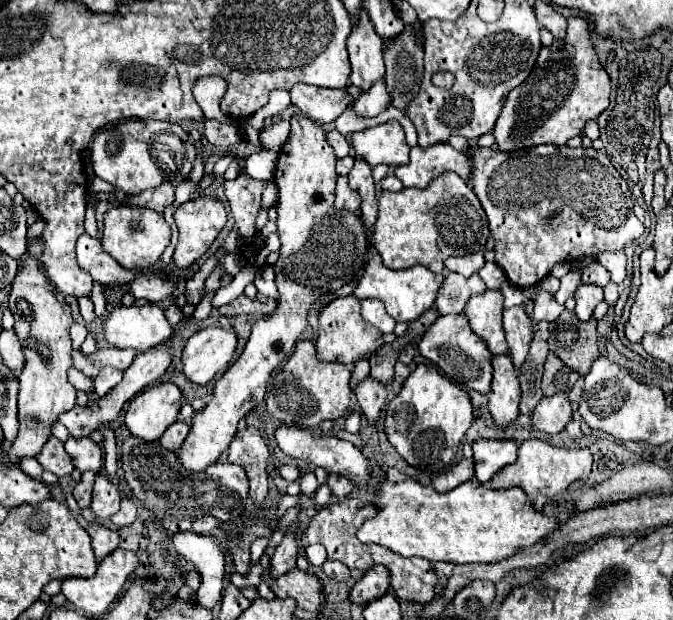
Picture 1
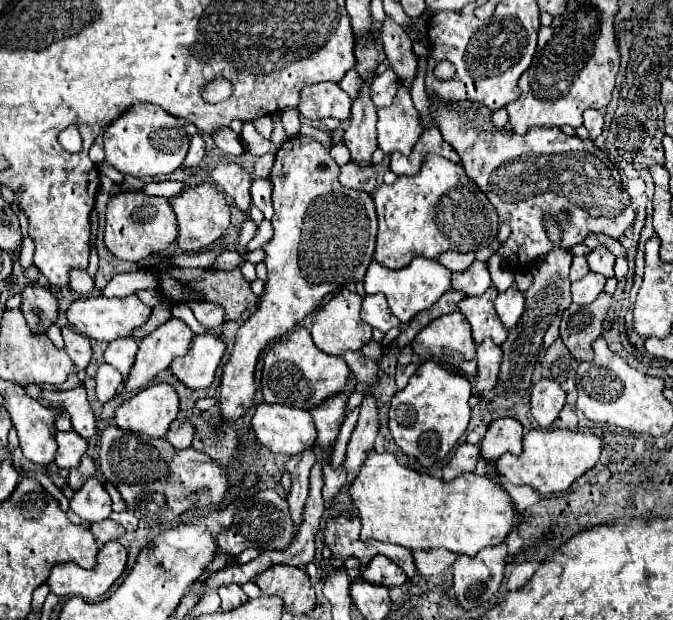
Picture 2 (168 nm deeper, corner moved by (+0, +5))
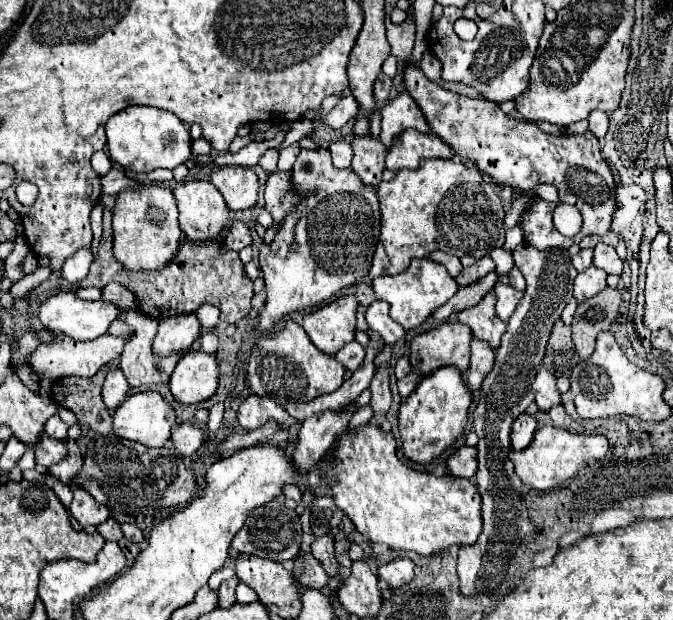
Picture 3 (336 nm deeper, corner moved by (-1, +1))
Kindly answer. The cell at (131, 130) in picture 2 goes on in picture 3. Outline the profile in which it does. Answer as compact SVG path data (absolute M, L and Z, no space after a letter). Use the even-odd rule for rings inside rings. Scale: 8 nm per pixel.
M128 106L116 112L106 124L108 156L112 162L134 172L152 172L156 168L174 170L178 164L190 160L190 132L172 112L152 106Z

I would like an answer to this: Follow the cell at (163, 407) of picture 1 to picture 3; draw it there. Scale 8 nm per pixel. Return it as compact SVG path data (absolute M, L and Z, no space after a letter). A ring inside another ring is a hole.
M138 392L128 396L114 412L114 434L140 442L148 448L160 448L170 438L170 430L176 424L174 408L158 392Z

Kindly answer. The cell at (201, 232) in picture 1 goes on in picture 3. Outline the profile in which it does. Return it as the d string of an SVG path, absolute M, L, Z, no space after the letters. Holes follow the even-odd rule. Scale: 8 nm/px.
M204 180L178 184L174 196L180 210L180 228L192 242L210 242L226 228L230 210L218 188Z

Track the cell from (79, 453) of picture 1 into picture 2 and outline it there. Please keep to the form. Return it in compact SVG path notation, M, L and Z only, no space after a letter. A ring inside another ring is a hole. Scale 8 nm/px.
M57 432L57 454L55 454L55 464L59 468L73 468L79 464L81 456L87 450L87 440L83 440L77 432Z

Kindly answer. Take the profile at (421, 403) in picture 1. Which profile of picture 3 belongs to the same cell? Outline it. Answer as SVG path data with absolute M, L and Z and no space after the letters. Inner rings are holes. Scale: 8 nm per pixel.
M444 366L424 376L422 382L416 386L416 390L400 404L398 410L398 428L404 456L418 464L428 464L440 458L464 432L470 404L472 396L458 368Z

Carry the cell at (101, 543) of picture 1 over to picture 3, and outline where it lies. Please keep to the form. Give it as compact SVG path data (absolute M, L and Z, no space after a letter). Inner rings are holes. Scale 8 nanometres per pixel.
M110 516L106 522L102 522L98 526L98 534L104 536L104 540L120 540L122 538L122 530L120 530L120 524Z

